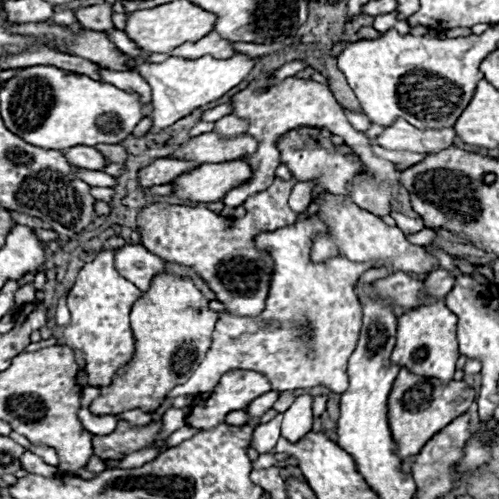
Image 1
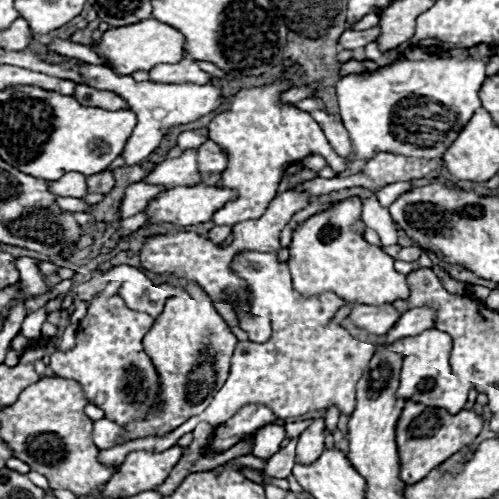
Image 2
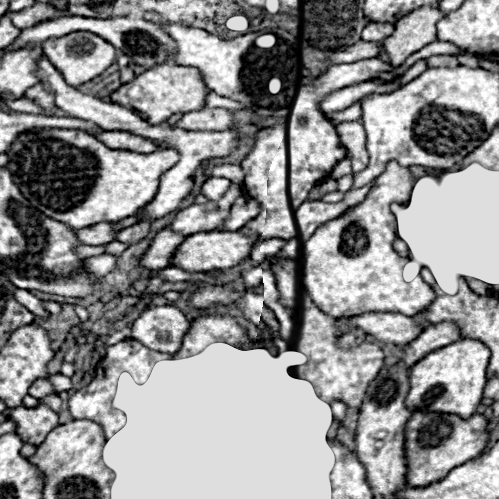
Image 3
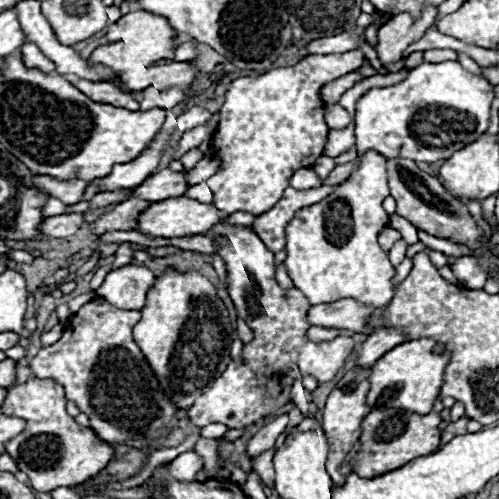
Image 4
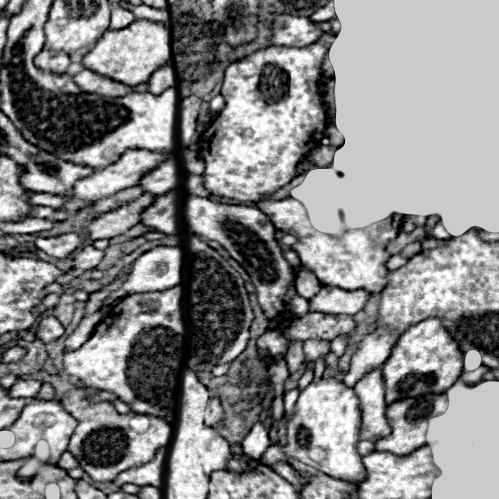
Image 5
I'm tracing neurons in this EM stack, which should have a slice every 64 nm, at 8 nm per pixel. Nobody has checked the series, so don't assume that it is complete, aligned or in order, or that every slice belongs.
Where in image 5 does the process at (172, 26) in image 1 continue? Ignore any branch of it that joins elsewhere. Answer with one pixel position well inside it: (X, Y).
(130, 54)

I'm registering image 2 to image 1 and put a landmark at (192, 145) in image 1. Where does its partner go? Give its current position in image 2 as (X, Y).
(180, 167)

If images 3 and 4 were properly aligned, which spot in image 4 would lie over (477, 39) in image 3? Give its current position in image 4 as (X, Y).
(475, 39)

